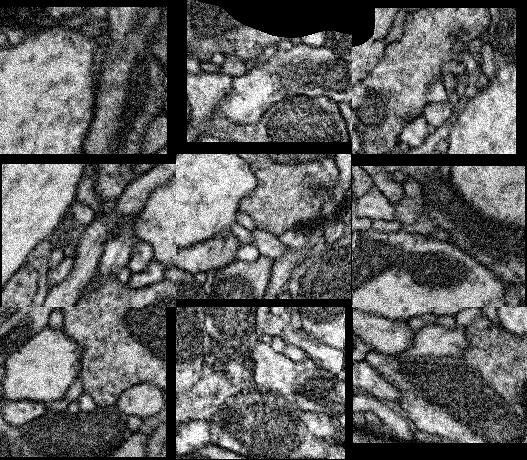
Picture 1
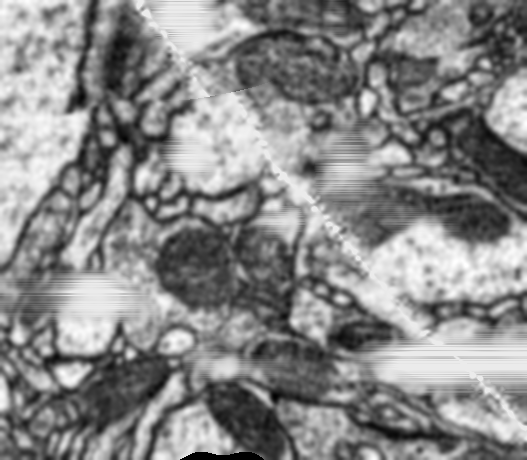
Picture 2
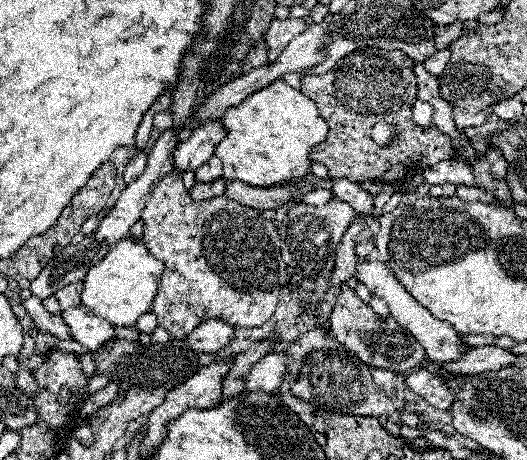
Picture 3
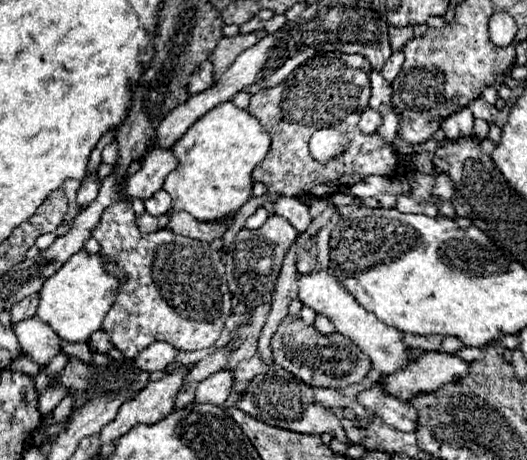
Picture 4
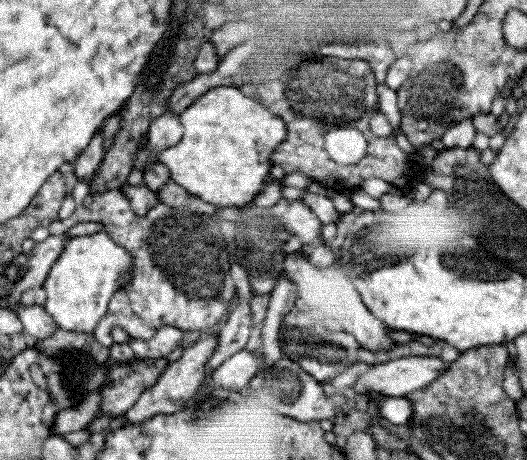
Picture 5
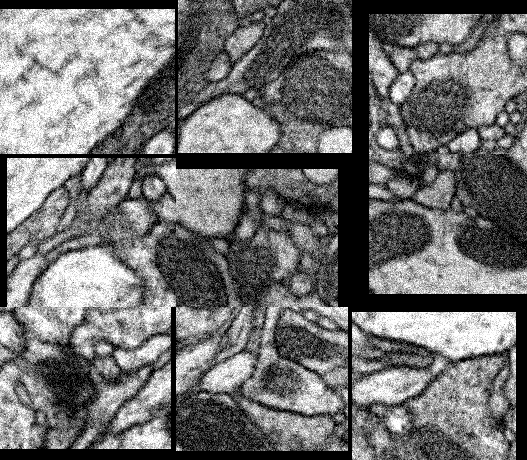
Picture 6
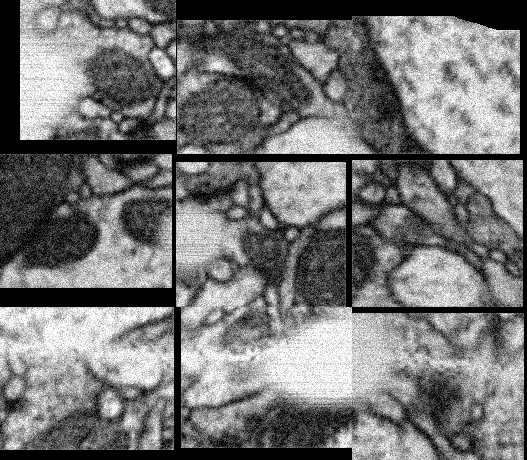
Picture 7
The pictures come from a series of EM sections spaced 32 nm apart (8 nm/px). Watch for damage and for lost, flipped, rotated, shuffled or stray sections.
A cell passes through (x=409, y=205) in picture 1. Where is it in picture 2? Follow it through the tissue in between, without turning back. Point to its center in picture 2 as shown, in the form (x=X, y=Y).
(x=432, y=158)

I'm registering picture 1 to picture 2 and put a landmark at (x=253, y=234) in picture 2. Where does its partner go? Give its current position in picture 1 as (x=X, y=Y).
(x=227, y=280)

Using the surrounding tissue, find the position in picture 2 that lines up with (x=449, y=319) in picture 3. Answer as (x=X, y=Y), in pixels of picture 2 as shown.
(x=404, y=292)

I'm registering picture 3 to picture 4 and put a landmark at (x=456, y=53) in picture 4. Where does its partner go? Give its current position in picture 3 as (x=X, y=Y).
(x=510, y=50)

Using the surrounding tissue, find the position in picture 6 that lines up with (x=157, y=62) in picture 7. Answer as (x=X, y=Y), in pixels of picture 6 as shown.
(x=407, y=88)

